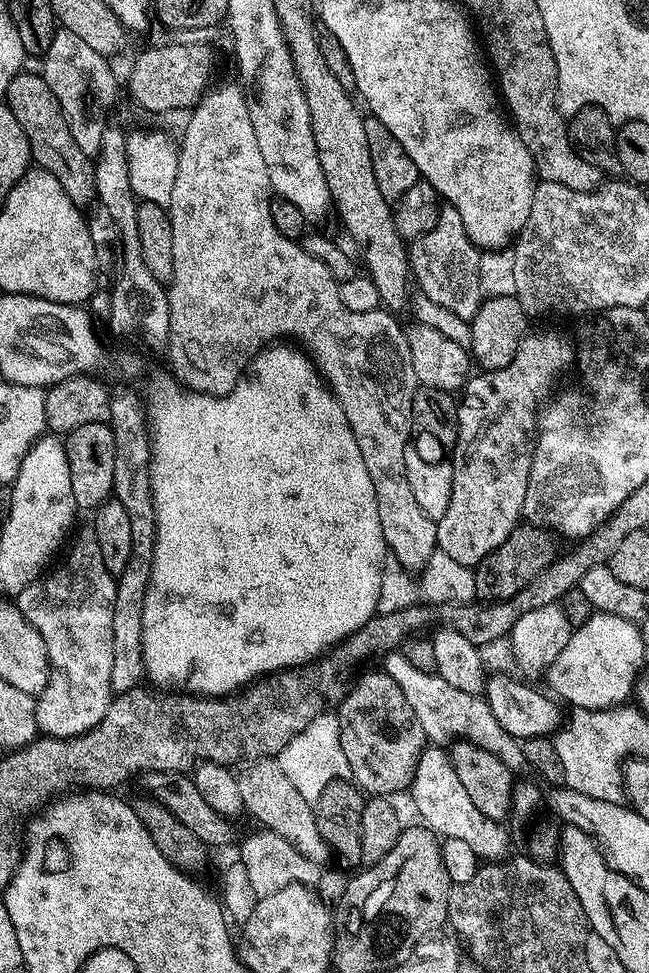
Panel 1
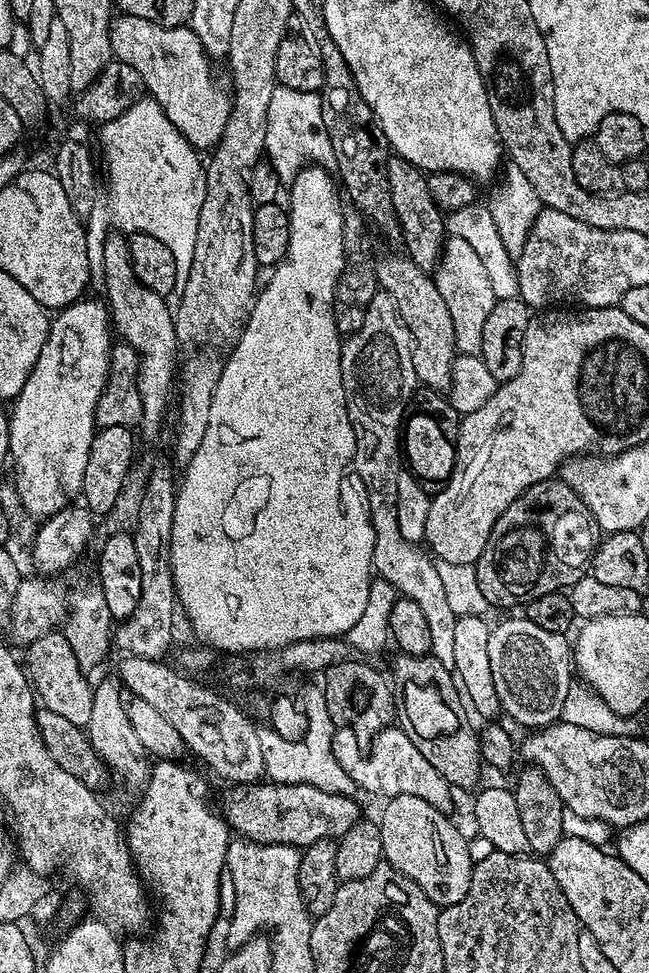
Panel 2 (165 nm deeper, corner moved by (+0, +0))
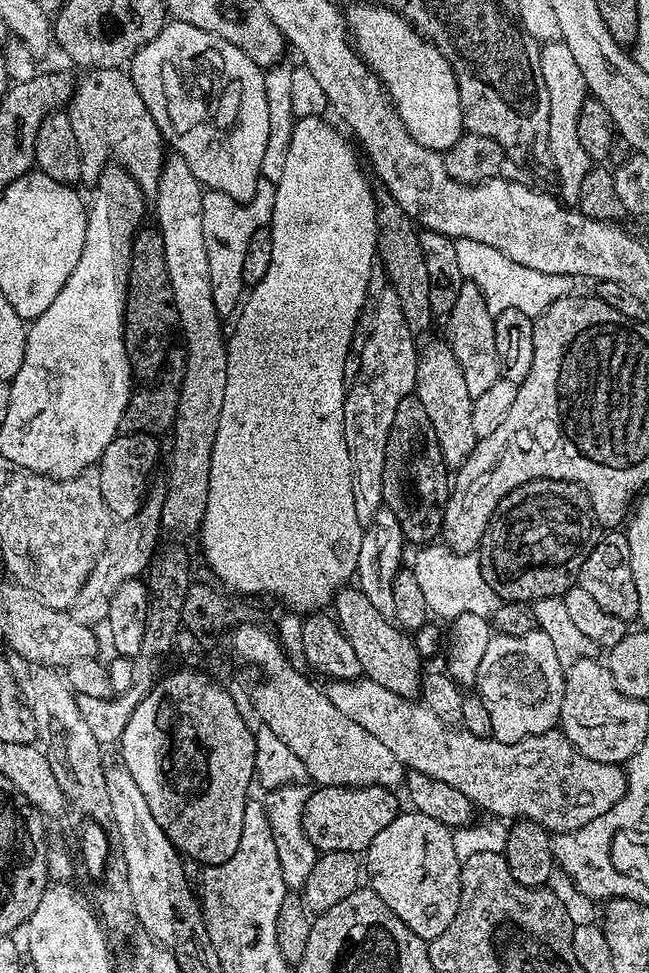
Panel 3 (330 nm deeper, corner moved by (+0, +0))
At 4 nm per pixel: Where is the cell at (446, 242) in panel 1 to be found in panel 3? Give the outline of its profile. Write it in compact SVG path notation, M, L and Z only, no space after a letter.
M465 282L458 294L458 302L454 302L454 310L446 317L448 323L447 344L452 347L454 358L458 358L458 366L462 368L462 378L466 380L466 390L475 398L486 394L494 382L501 379L498 366L498 350L494 346L494 316L487 312L483 294L471 282Z

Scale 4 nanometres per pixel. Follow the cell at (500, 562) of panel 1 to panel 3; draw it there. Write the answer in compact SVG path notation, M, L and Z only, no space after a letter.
M531 480L518 486L496 507L478 547L484 580L501 601L535 602L547 596L563 597L579 581L582 562L598 539L596 515L586 490L569 480Z

